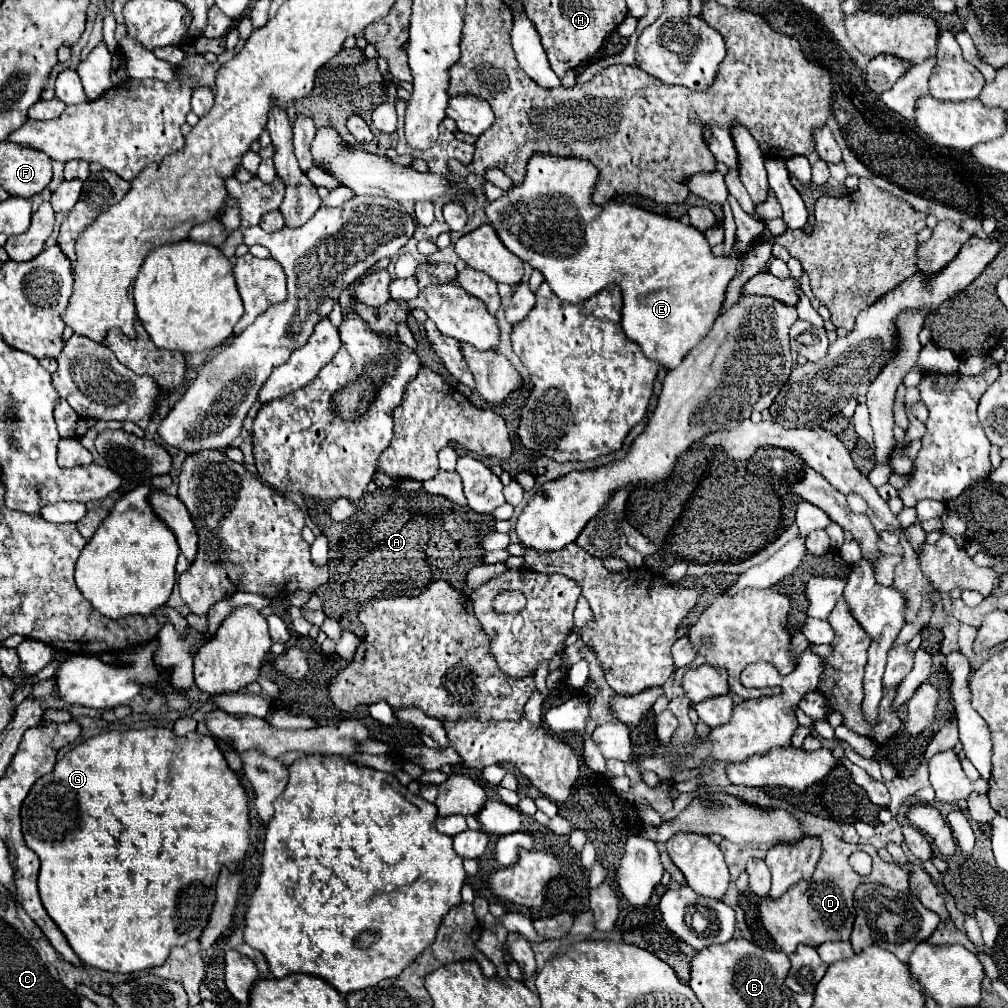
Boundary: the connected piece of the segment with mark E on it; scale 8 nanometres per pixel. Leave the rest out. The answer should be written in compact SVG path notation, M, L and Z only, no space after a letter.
M532 156L524 182L490 202L486 206L486 216L504 246L520 260L540 270L558 298L576 304L588 300L612 282L618 284L624 298L624 334L642 348L648 360L658 362L668 370L676 368L676 362L682 362L692 346L702 342L718 318L724 306L726 288L736 276L736 260L730 256L714 256L704 234L680 220L630 204L592 204L590 190L594 188L596 178L598 170L584 158Z

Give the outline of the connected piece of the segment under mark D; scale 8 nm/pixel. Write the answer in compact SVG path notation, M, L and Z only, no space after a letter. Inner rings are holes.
M832 832L820 834L822 842L822 856L820 862L816 864L816 870L810 880L800 880L796 888L790 888L786 894L782 894L780 900L762 900L760 902L760 918L768 934L774 938L774 942L786 952L792 954L798 944L806 944L812 948L818 948L824 942L834 942L834 940L848 940L852 934L854 926L854 892L860 884L872 882L872 884L882 884L888 886L896 892L904 892L904 896L910 896L908 888L908 874L896 866L880 860L876 854L876 848L870 844L848 844L834 836ZM856 850L864 850L872 856L872 874L870 876L860 876L856 874L850 864L848 856Z

